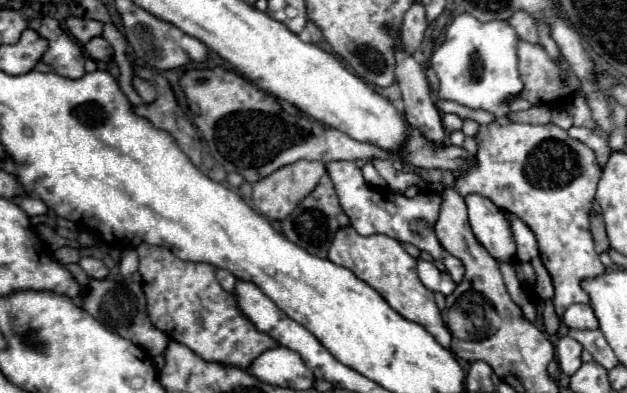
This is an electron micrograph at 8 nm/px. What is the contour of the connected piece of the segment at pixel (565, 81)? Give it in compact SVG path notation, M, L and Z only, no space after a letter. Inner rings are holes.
M524 40L518 42L518 72L520 72L524 88L514 98L524 98L532 106L536 106L536 104L548 104L550 106L552 102L558 102L564 96L574 96L574 94L584 96L582 88L580 88L580 80L572 72L572 68L568 66L568 62L562 56L558 60L552 60L540 44L530 44ZM562 74L566 74L566 78L562 78Z

